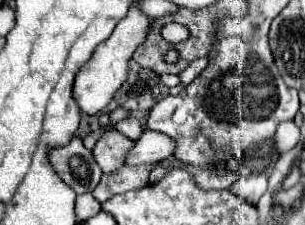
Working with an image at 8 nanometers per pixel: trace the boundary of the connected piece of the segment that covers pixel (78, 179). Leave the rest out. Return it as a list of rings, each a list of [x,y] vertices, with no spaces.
[[[72,137],[68,145],[52,149],[50,163],[54,171],[64,179],[64,183],[68,183],[78,195],[94,191],[102,177],[102,171],[94,161],[92,151],[82,145],[80,137]]]

